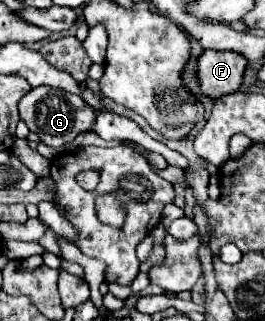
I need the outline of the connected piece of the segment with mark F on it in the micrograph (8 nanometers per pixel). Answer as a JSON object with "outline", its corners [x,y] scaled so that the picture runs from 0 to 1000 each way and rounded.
{"outline":[[[781,153],[743,178],[743,252],[758,290],[789,308],[902,283],[932,184],[879,159]]]}

